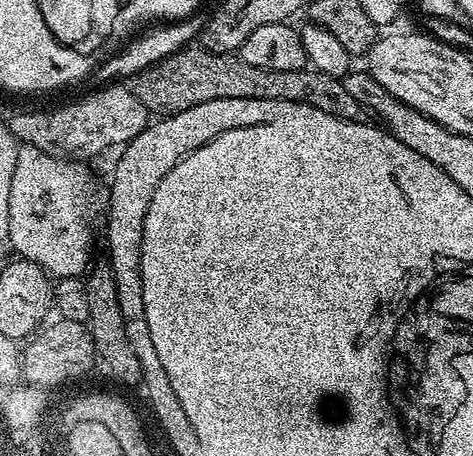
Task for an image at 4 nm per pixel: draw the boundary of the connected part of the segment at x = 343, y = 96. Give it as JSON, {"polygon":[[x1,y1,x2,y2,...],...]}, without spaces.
{"polygon":[[202,47,193,48,181,48,134,75,130,91,141,99,148,114,168,117,177,111,197,107,197,103,209,103,209,99,277,99,311,104,325,111,325,115,333,115,337,119,368,120,368,110,363,109,349,91,345,91,342,80,325,75,325,71,310,67,297,71,269,71,265,67,245,63,245,59,235,53,211,53]]}

